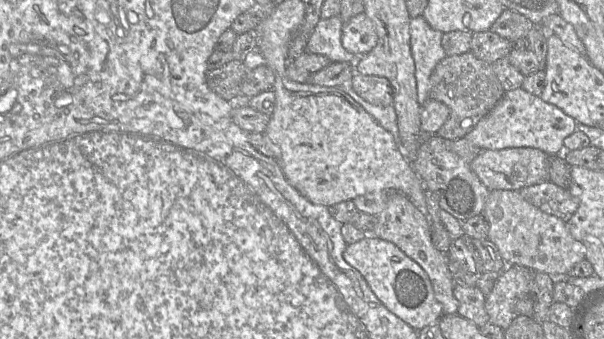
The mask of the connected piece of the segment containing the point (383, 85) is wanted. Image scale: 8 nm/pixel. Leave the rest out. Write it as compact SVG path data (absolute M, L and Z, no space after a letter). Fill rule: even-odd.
M354 74L352 87L364 100L376 106L389 106L393 103L393 89L385 77Z

